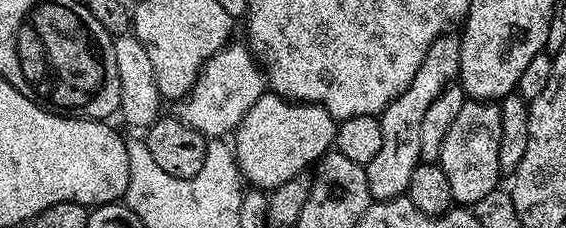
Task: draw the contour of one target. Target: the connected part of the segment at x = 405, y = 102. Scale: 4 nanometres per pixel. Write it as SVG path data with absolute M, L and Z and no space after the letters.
M453 34L438 36L429 46L425 58L421 58L421 66L417 66L417 74L413 74L413 82L397 98L389 102L389 106L379 116L381 122L381 151L373 162L366 164L367 181L372 201L392 200L404 195L409 186L409 178L413 178L413 170L419 163L421 154L421 121L425 118L425 110L433 106L433 98L441 94L450 84L456 83L461 66L459 53L459 36Z

